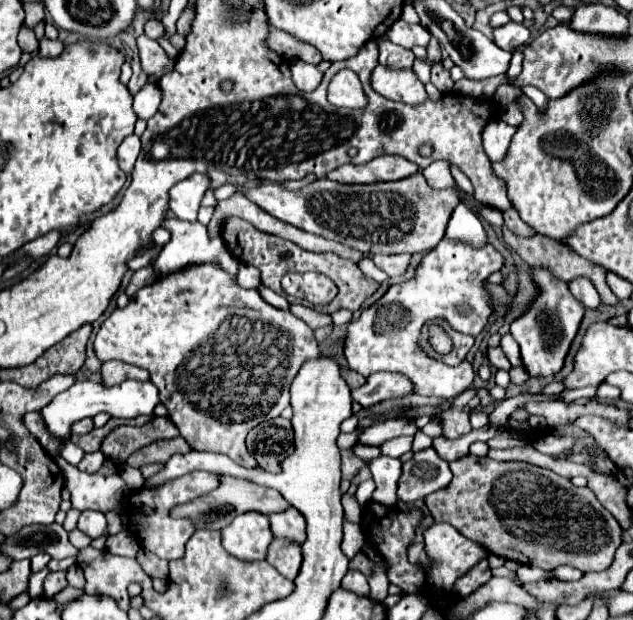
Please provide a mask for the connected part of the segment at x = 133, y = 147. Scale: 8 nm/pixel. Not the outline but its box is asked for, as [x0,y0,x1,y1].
[119,134,141,174]

